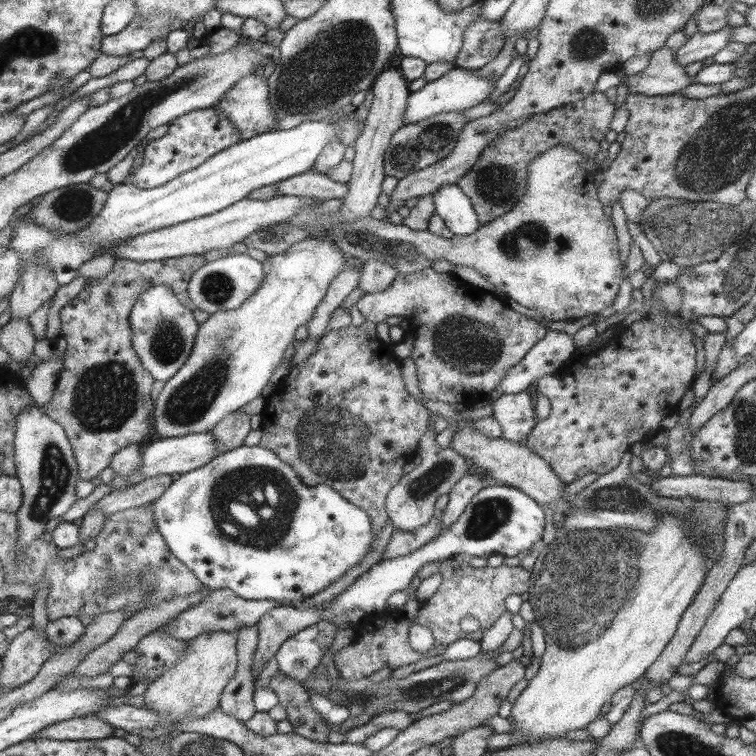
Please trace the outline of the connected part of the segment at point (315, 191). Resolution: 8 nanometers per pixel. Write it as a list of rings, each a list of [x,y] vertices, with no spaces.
[[[310,169],[308,172],[277,182],[277,194],[280,196],[311,196],[320,201],[331,198],[343,198],[348,190],[347,184],[332,181],[324,173]]]

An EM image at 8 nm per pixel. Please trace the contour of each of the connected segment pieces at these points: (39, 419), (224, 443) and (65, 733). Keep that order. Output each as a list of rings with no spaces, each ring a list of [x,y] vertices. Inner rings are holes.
[[[30,406],[17,418],[17,449],[16,461],[18,466],[17,477],[23,482],[25,503],[17,513],[19,518],[19,548],[27,550],[36,540],[47,534],[48,524],[54,518],[64,516],[76,502],[78,502],[78,482],[81,481],[80,466],[75,454],[75,448],[67,430],[54,417],[38,406]]]
[[[234,411],[220,420],[211,430],[219,444],[219,455],[224,451],[232,450],[234,447],[244,444],[244,438],[248,436],[252,428],[250,417],[244,412]]]
[[[88,715],[53,724],[44,730],[38,731],[33,738],[100,740],[111,737],[113,729],[109,722],[97,716]]]

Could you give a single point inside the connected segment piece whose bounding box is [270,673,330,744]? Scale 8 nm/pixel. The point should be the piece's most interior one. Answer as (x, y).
(306, 721)

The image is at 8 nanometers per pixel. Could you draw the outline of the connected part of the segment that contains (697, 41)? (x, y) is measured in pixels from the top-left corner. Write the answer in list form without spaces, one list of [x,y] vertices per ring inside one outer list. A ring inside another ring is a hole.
[[[727,25],[713,33],[703,33],[700,30],[694,33],[680,50],[675,51],[679,63],[686,66],[716,56],[731,42],[732,29],[731,25]]]

